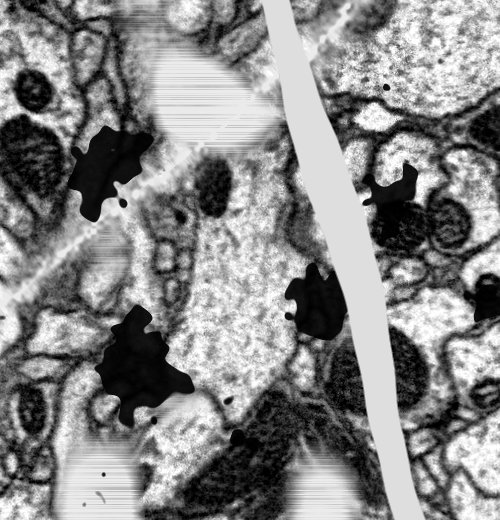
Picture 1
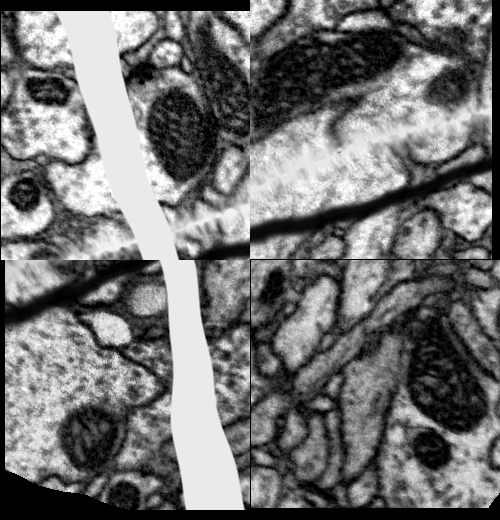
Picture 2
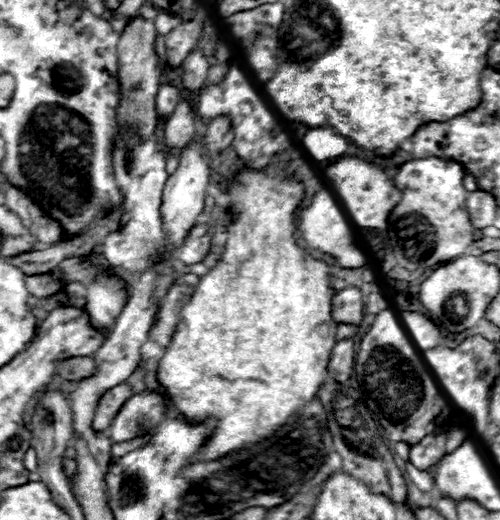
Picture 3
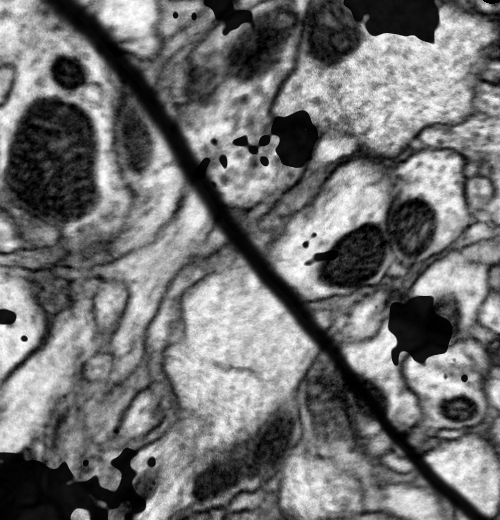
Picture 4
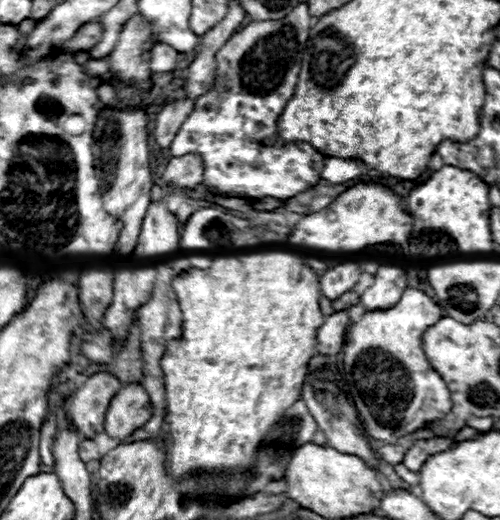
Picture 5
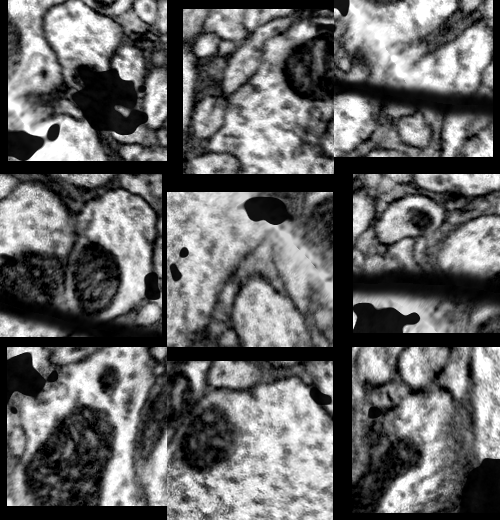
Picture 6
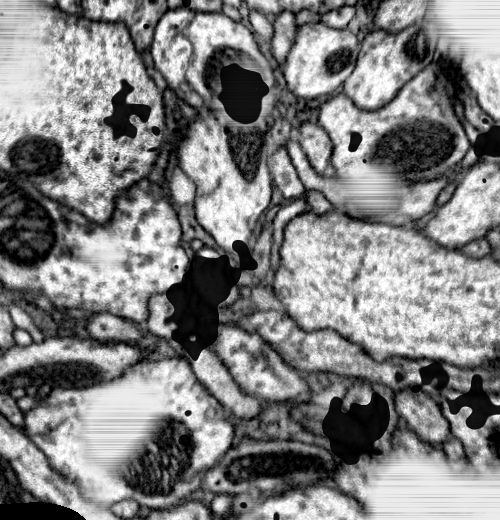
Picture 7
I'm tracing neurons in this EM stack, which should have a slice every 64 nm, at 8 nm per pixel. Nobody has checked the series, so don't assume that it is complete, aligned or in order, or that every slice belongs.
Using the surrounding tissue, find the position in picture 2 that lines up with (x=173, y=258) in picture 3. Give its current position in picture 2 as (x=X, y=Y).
(x=344, y=249)

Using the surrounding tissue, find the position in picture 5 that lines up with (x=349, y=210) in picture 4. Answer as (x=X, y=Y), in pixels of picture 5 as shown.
(x=372, y=223)

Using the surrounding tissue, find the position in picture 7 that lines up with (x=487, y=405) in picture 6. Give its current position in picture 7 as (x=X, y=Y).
(x=432, y=345)

